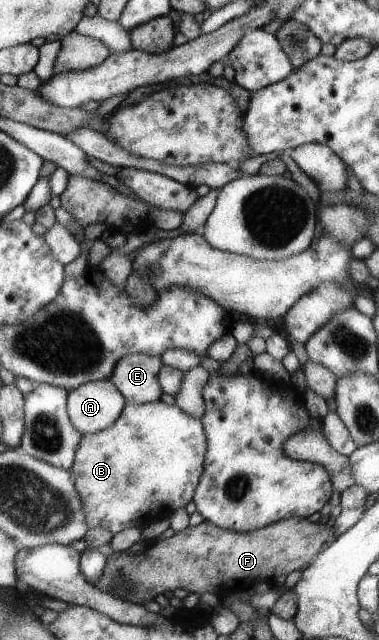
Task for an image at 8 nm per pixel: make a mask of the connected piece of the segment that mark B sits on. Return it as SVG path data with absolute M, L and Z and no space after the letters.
M161 400L126 403L121 416L109 428L82 434L74 452L74 462L69 468L82 500L87 529L101 526L114 535L129 527L141 529L151 521L158 520L161 514L175 508L175 502L184 508L194 496L194 488L198 485L205 464L205 453L206 435L201 419L187 416L177 405L166 405Z

